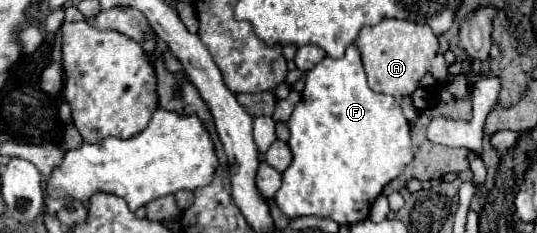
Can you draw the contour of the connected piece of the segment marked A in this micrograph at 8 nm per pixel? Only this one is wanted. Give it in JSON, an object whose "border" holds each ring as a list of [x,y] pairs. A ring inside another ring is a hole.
{"border":[[[384,18],[376,26],[364,26],[356,38],[356,44],[362,54],[370,88],[374,92],[390,94],[396,98],[412,96],[418,90],[420,80],[428,72],[430,62],[438,52],[438,38],[430,26],[396,18]]]}

